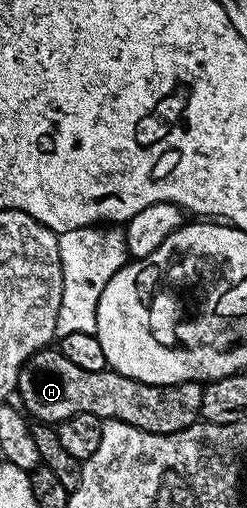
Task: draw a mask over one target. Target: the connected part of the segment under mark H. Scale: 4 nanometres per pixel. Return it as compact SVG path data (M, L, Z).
M45 349L35 351L24 362L16 382L16 391L23 410L41 423L55 425L66 417L74 417L74 413L94 413L94 417L105 421L117 419L146 433L169 435L193 427L198 422L204 387L199 383L151 387L148 383L120 375L111 369L82 369L74 365L74 361L66 361L59 349Z

